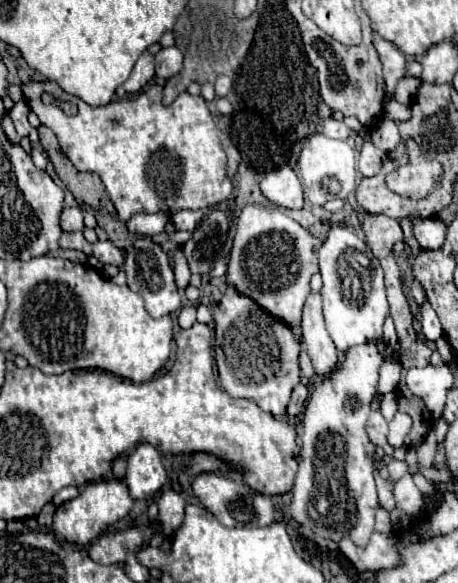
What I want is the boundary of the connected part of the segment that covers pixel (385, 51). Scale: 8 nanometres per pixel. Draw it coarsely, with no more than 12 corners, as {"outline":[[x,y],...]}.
{"outline":[[373,33],[383,63],[385,89],[395,95],[397,81],[405,77],[405,55]]}

